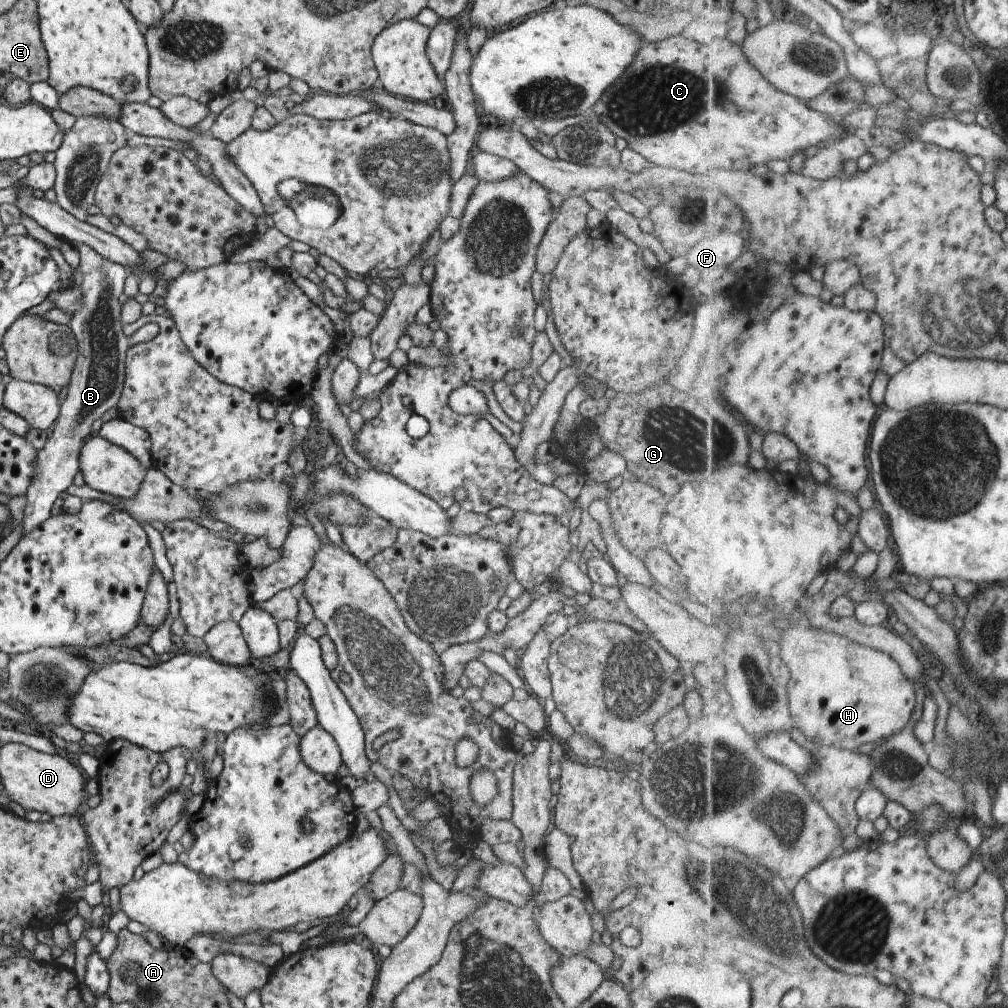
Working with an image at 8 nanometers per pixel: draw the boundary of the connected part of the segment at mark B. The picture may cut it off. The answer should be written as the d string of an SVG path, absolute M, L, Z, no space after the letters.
M85 244L73 246L79 252L77 272L81 274L80 279L77 281L79 288L81 288L81 308L75 314L72 314L70 316L71 320L69 320L71 336L74 337L77 346L77 358L75 358L73 372L71 372L71 378L69 378L69 384L67 384L65 398L59 402L58 417L53 424L52 430L47 433L43 447L36 452L35 468L33 468L33 476L31 476L31 482L29 482L26 490L25 509L20 521L23 534L27 534L29 530L47 520L53 502L61 492L71 485L73 476L79 470L79 450L85 444L84 440L93 435L91 425L95 420L101 418L107 410L113 407L116 408L123 388L125 352L129 350L127 346L133 342L129 338L123 338L119 312L119 296L123 292L123 280L127 278L129 272L120 264L105 260Z

